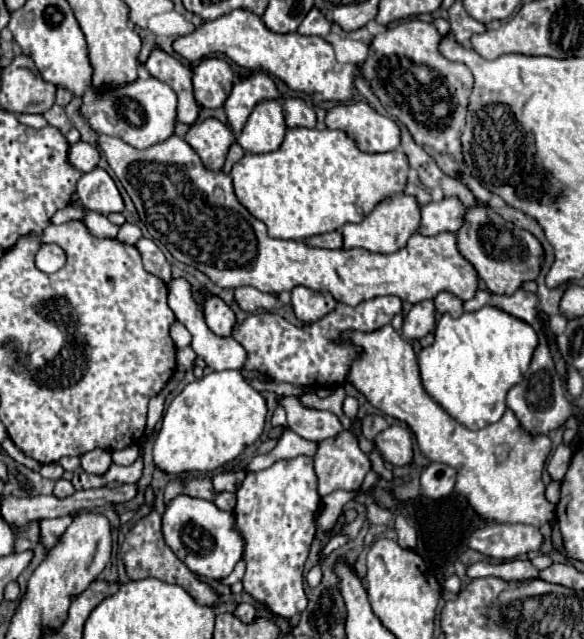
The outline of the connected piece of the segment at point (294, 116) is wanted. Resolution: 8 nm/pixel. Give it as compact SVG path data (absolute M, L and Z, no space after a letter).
M290 97L284 101L284 117L286 127L316 127L316 113L314 109L300 97Z

